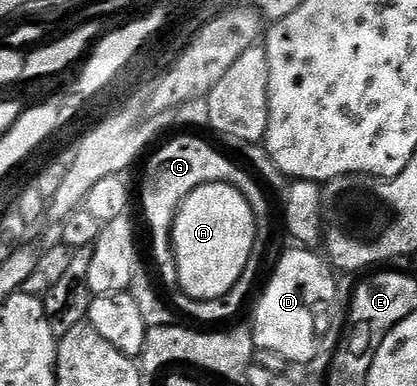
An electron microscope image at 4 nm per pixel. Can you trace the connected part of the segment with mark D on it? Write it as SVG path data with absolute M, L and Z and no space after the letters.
M294 249L287 250L280 256L279 263L255 306L255 315L249 319L249 325L256 350L277 352L277 356L281 356L289 364L306 364L313 360L321 345L319 333L330 322L332 339L342 337L346 309L340 298L335 296L336 275L332 267L327 264L322 266L314 249Z

